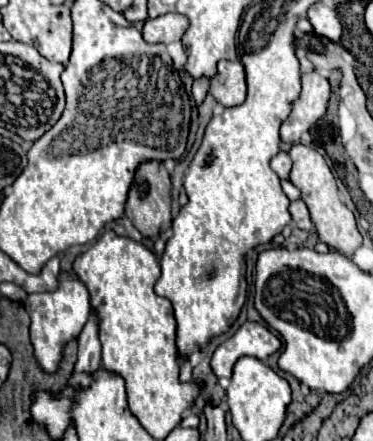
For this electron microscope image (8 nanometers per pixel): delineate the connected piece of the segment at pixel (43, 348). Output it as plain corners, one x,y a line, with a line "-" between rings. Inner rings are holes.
59,272
57,290
43,294
29,294
25,300
25,310
31,316
31,342
35,348
37,362
43,366
45,372
55,372
65,344
79,336
83,324
87,322
87,316
91,314
87,286
69,272

